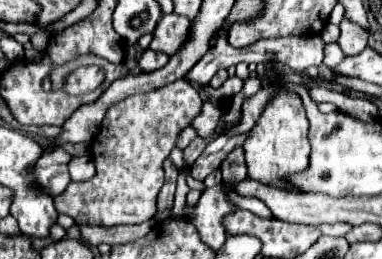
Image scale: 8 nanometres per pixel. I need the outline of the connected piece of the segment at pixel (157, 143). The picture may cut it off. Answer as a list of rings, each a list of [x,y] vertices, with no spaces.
[[[186,79],[172,81],[150,93],[138,93],[134,97],[126,97],[126,101],[110,105],[102,121],[102,129],[90,145],[90,155],[96,163],[96,175],[82,183],[72,181],[64,189],[64,193],[54,197],[56,211],[70,215],[76,225],[138,225],[142,221],[152,219],[156,215],[158,191],[164,185],[162,163],[174,149],[178,133],[190,125],[190,121],[198,115],[200,107],[202,99]]]

